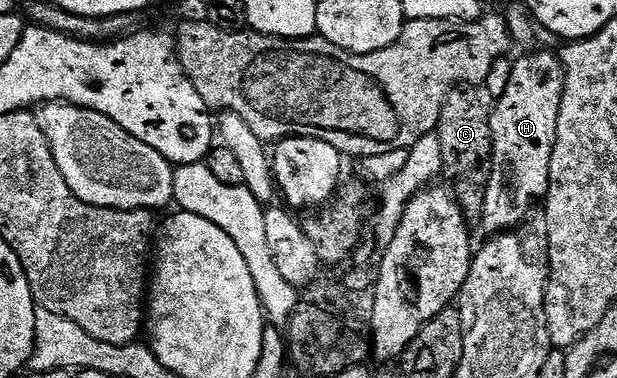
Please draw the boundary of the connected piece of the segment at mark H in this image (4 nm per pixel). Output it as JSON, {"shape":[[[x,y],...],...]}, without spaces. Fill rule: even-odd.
{"shape":[[[535,50],[532,54],[523,54],[511,66],[511,75],[507,78],[507,87],[499,98],[495,110],[490,111],[491,120],[491,175],[487,181],[485,202],[481,223],[494,236],[500,232],[511,232],[518,222],[527,218],[527,213],[535,206],[535,201],[546,199],[549,184],[549,164],[555,147],[557,116],[561,108],[561,96],[565,86],[563,60],[551,50]]]}

